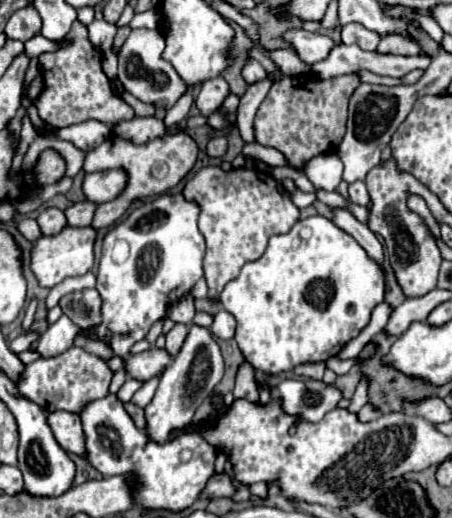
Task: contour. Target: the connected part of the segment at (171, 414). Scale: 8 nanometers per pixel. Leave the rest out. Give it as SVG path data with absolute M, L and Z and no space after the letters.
M190 323L188 337L178 357L174 357L170 367L162 373L156 395L152 403L144 409L148 421L148 429L146 429L148 437L158 443L164 443L170 439L172 431L186 429L192 423L196 407L212 393L212 389L220 383L222 375L224 375L224 359L218 343L212 337L212 331L196 323Z

